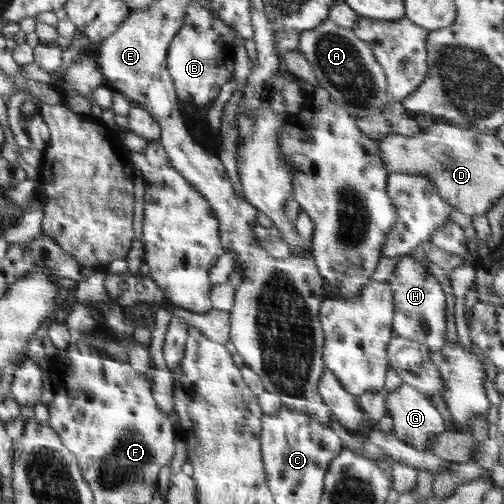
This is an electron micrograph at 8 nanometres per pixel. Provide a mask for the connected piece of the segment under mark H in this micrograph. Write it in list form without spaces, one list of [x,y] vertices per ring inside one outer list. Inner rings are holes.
[[[402,255],[387,283],[394,296],[392,329],[398,338],[418,342],[429,350],[440,350],[446,346],[446,296],[438,280],[430,273],[430,268],[412,256]]]

